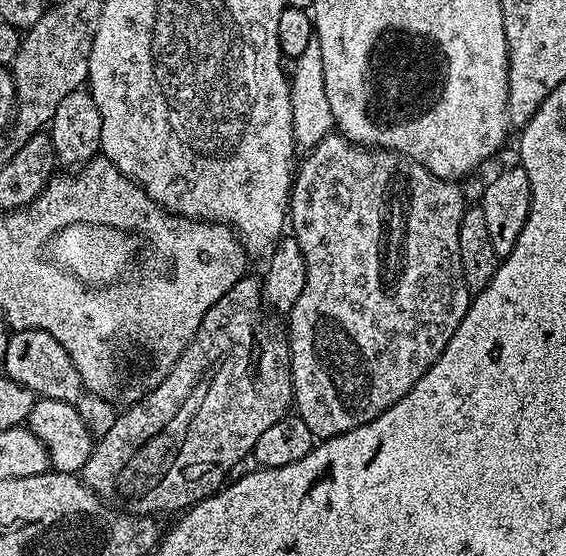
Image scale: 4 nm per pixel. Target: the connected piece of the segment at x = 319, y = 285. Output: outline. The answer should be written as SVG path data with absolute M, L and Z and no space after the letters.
M330 133L327 137L323 137L323 141L317 144L308 152L309 155L305 160L300 160L299 166L296 168L293 177L293 186L291 188L291 198L289 201L289 209L291 212L291 235L297 240L299 249L305 257L305 284L303 285L303 293L299 293L299 297L293 302L292 307L287 312L289 318L289 335L287 331L287 346L289 348L289 364L291 365L291 373L293 374L293 402L295 404L296 414L300 415L303 421L307 421L307 429L311 429L311 433L318 440L324 441L347 433L351 429L355 429L359 425L367 425L373 419L378 419L384 411L391 405L395 405L395 401L402 399L407 392L413 388L415 381L419 381L423 377L423 373L427 373L427 369L437 360L443 353L443 349L447 349L447 341L451 341L451 337L455 333L455 329L459 329L459 325L463 321L463 317L467 313L471 302L471 294L467 285L464 283L463 265L460 263L459 257L459 227L463 219L463 215L467 208L465 195L460 191L458 184L453 179L440 179L435 177L435 173L431 173L419 161L415 161L409 155L400 155L398 151L392 149L366 149L359 143L353 143L350 139L345 138L340 133Z

